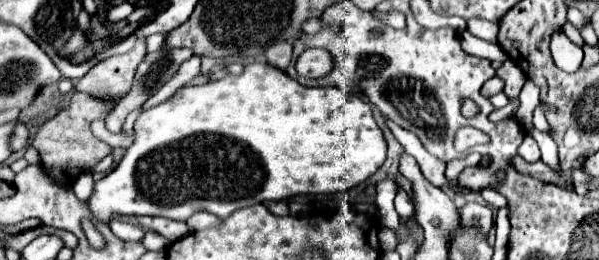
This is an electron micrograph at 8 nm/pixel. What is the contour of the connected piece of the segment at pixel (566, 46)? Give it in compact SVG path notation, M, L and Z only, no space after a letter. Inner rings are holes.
M563 31L553 33L551 37L551 53L555 59L555 65L567 73L573 73L581 67L583 61L583 49L573 43Z

